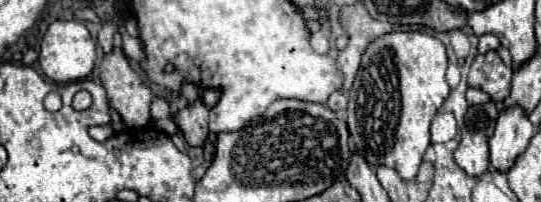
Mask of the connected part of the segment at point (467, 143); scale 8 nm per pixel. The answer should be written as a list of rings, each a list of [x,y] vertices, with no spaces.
[[[494,103],[472,105],[466,113],[462,141],[454,151],[454,161],[470,177],[480,177],[490,167],[488,139],[494,131],[496,117],[498,117],[498,109]]]

